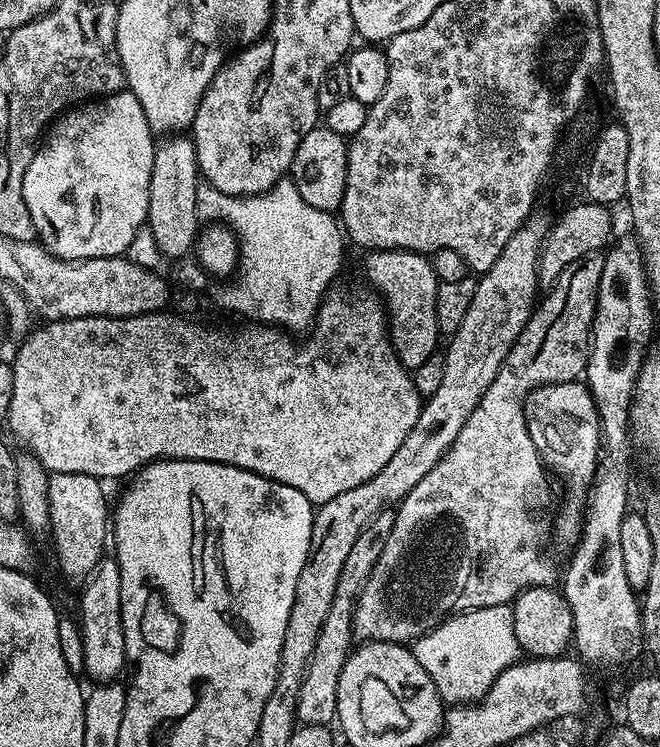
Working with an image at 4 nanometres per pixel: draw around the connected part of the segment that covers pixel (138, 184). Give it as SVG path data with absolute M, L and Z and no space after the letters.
M121 90L113 92L110 96L81 103L79 106L73 107L67 114L61 115L47 129L42 144L43 146L37 147L35 154L32 155L30 166L26 166L26 174L22 178L22 198L26 198L26 210L30 210L30 218L34 218L39 243L43 244L53 256L63 260L89 260L90 258L102 258L103 256L124 256L134 240L134 236L138 234L138 230L146 224L148 219L150 174L154 170L154 154L157 146L152 127L146 122L142 102L138 102L138 98L134 98L132 92Z

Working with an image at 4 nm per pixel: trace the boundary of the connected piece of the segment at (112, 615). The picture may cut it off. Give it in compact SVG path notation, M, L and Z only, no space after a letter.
M105 558L97 562L87 580L83 581L80 592L80 616L78 625L82 634L82 654L84 655L85 677L89 676L92 682L112 682L117 679L120 671L126 668L128 655L126 654L126 638L122 630L122 574L118 570L118 562L114 558Z

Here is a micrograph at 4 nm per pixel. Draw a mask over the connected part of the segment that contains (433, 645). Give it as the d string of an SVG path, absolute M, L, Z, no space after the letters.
M506 604L484 606L472 612L449 616L432 632L411 645L414 658L430 674L445 705L475 704L487 694L498 674L521 659L520 643L514 634L514 614Z

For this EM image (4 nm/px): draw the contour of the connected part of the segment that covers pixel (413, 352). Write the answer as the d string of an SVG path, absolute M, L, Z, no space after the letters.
M372 250L364 260L364 272L373 289L384 301L390 325L392 347L405 368L414 370L426 362L426 358L437 355L436 343L442 340L438 318L434 314L437 279L431 259L419 252L386 252Z

